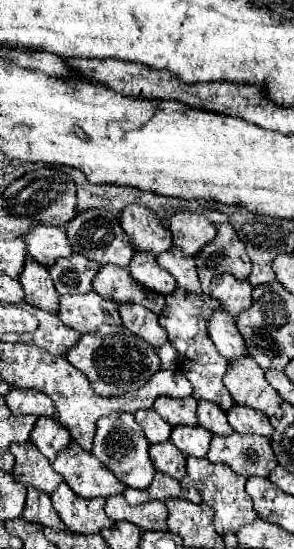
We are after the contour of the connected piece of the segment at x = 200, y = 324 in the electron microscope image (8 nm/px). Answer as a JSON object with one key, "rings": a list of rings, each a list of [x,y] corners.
{"rings":[[[177,286],[173,292],[165,296],[165,306],[160,314],[160,326],[166,328],[170,344],[178,350],[176,366],[184,370],[184,376],[190,378],[192,384],[192,398],[194,400],[210,400],[224,410],[234,406],[228,390],[222,384],[222,378],[228,370],[228,362],[216,352],[208,332],[206,322],[210,320],[212,312],[218,310],[218,300],[206,294],[188,294],[183,288]]]}

